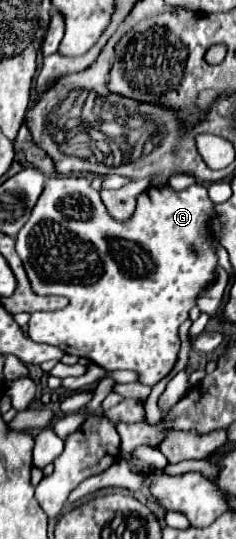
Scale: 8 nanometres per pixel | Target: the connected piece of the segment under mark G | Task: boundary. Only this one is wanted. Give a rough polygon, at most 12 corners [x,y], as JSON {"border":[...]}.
{"border":[[47,179],[17,235],[29,337],[153,387],[215,283],[199,183],[125,223]]}

